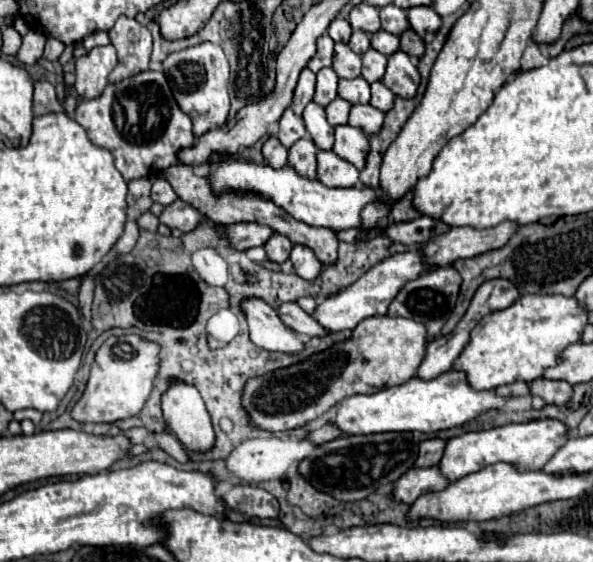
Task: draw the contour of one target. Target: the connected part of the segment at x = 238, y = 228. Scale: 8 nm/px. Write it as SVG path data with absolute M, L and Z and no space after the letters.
M256 222L232 224L232 226L226 226L224 232L236 250L250 250L254 246L264 246L264 242L268 242L268 238L272 238L274 234L272 228L260 226Z

